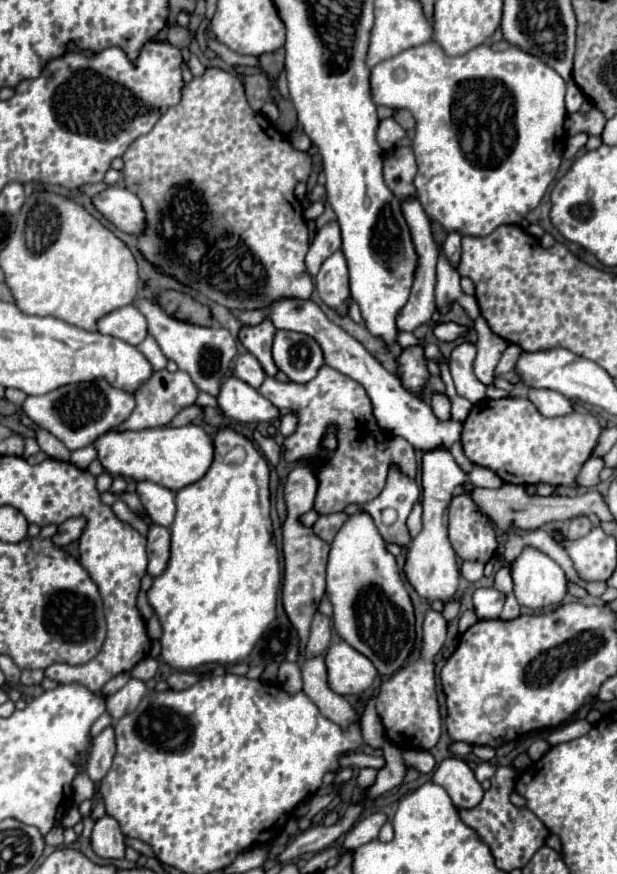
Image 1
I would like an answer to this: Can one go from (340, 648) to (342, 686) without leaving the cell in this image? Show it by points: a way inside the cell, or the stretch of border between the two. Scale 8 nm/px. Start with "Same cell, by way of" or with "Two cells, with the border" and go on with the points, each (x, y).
Same cell, by way of (334, 660), (339, 685)

